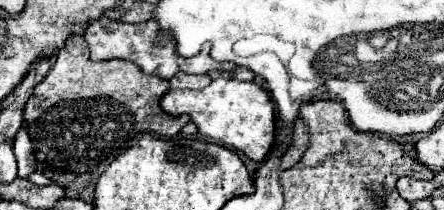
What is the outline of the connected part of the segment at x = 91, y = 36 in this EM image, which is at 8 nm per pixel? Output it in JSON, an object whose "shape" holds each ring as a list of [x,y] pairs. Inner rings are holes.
{"shape":[[[102,16],[100,20],[90,20],[84,30],[84,40],[90,46],[90,60],[130,60],[134,62],[144,74],[154,74],[162,80],[170,80],[176,72],[190,72],[190,74],[206,74],[210,70],[234,70],[236,66],[230,62],[216,62],[212,58],[182,58],[176,54],[174,40],[170,36],[158,36],[158,25],[152,20],[140,24],[124,24]]]}

